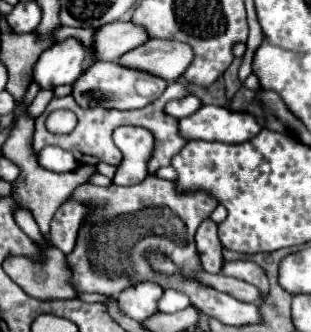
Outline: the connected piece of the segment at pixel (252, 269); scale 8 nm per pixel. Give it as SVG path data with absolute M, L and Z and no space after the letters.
M232 260L232 262L224 262L220 274L246 280L250 284L256 284L258 288L264 288L264 292L268 292L268 276L266 276L264 268L258 266L252 260Z

